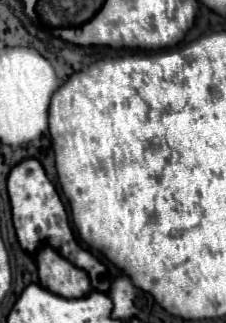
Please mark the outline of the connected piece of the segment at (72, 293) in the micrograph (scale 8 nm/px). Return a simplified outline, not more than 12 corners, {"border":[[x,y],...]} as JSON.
{"border":[[55,249],[37,251],[39,281],[65,299],[93,291],[87,273]]}

